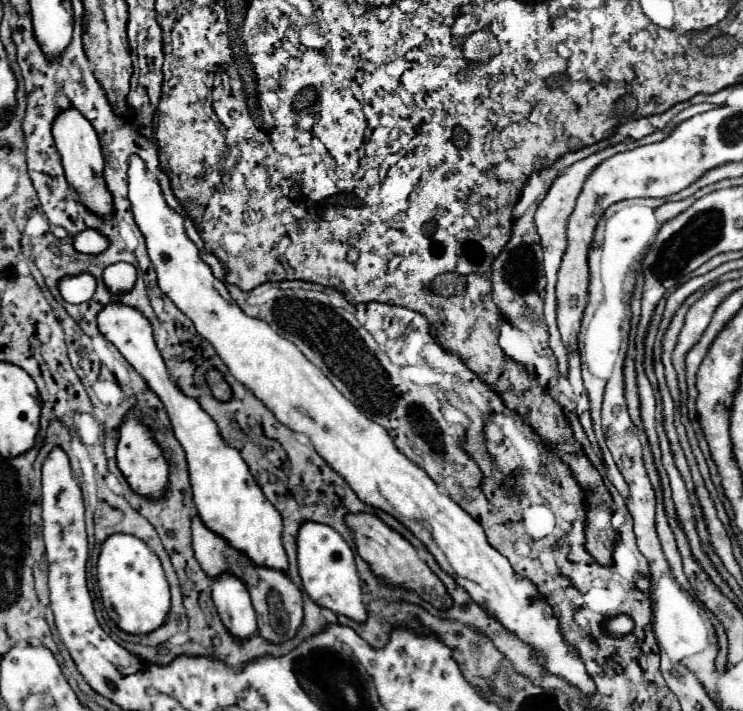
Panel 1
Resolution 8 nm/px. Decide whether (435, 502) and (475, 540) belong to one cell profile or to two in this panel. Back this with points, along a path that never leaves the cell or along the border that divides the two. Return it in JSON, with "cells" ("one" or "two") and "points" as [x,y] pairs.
{"cells":"one","points":[[458,517]]}

